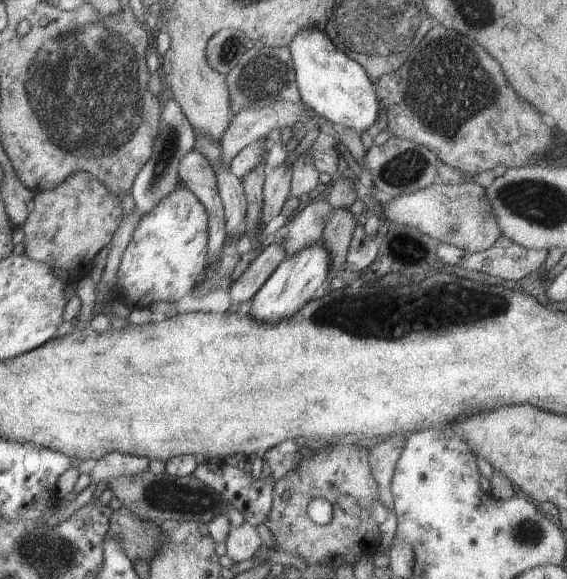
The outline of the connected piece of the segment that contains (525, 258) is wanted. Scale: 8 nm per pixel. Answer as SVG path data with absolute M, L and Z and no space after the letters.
M506 236L499 237L498 241L486 251L469 252L457 248L452 244L443 244L442 242L437 249L437 255L443 263L451 263L451 265L459 265L465 269L475 269L481 273L494 276L503 280L521 280L523 277L529 276L534 272L538 272L543 268L548 257L548 252L545 249L529 250L517 243L511 242Z

